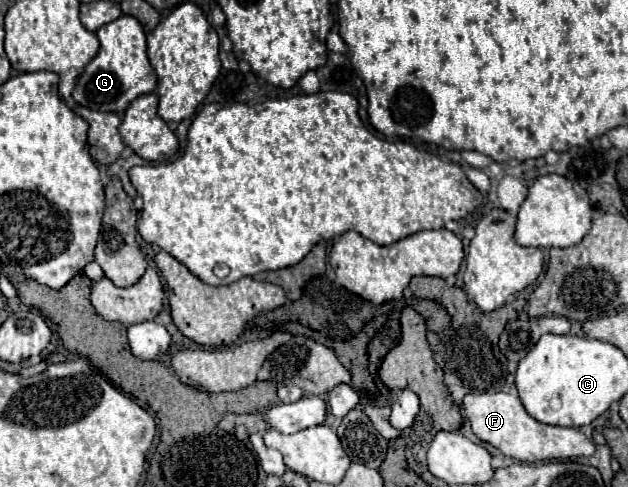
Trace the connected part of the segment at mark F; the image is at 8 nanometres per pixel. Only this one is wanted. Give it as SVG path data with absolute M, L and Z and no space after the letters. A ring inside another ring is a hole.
M495 392L495 394L467 394L463 398L463 410L471 422L475 436L491 446L499 448L505 456L511 456L519 462L541 462L541 460L561 460L561 458L577 458L577 456L593 456L595 444L589 440L579 428L561 428L541 424L531 418L519 396Z

